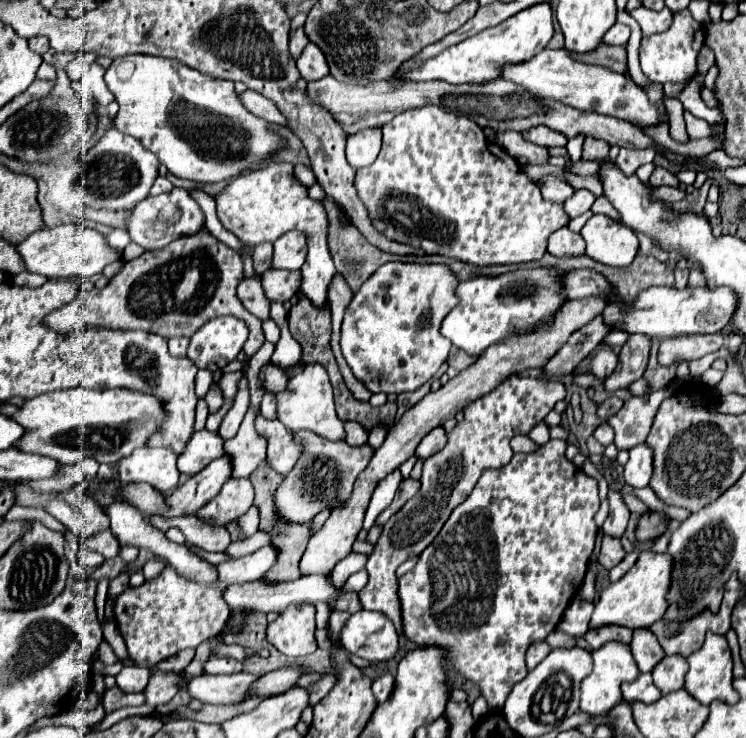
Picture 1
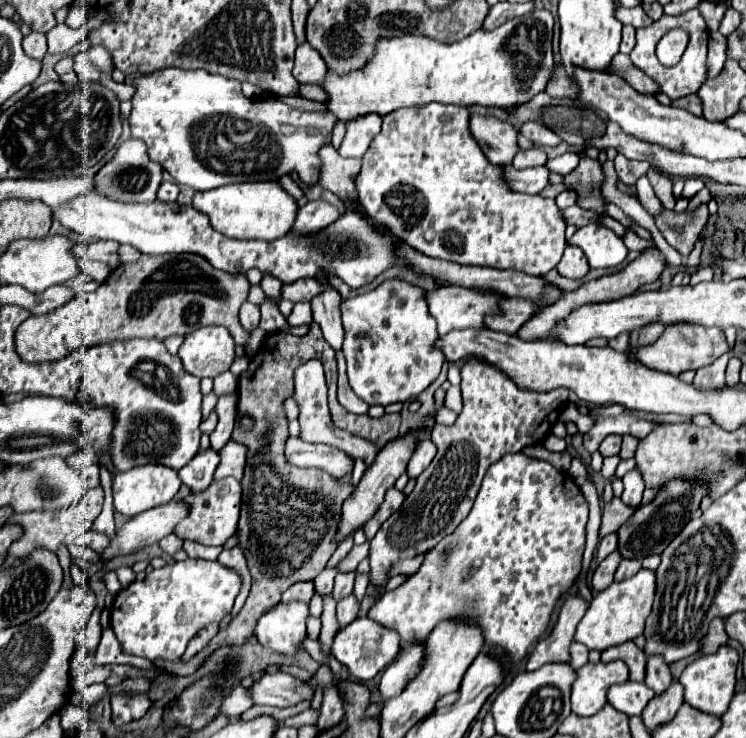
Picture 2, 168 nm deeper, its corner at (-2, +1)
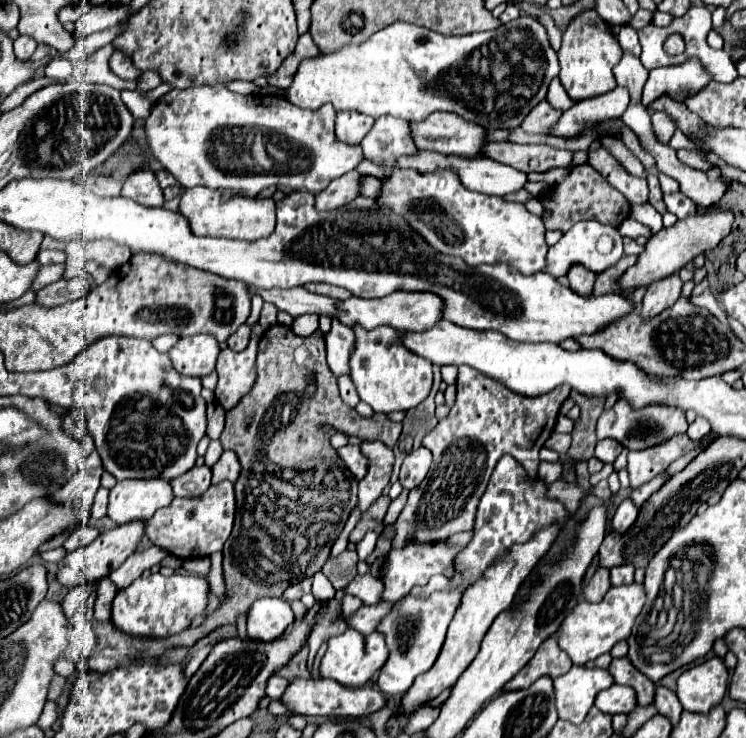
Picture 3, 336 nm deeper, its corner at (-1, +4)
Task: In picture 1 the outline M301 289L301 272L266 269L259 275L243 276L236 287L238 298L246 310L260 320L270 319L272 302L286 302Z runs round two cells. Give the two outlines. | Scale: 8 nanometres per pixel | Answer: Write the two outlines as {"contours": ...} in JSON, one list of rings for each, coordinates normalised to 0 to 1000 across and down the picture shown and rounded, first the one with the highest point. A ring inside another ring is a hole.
{"contours":[[[[357,364],[350,373],[354,400],[365,409],[383,409],[403,392],[403,369],[383,364]]],[[[342,370],[326,374],[316,389],[319,404],[327,411],[330,420],[349,434],[362,432],[362,413],[350,386],[350,373]]]]}

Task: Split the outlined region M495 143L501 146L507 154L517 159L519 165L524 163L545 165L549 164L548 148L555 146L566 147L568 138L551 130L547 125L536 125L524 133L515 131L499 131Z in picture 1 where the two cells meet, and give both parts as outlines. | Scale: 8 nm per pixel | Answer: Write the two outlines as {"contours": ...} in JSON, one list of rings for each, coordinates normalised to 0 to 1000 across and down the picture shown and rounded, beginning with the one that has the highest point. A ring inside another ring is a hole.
{"contours":[[[[718,169],[709,173],[702,178],[701,186],[713,195],[723,195],[723,198],[732,198],[733,201],[759,199],[759,194],[761,194],[761,187],[753,183],[752,179],[739,176],[733,169]]],[[[669,178],[664,194],[672,198],[680,209],[693,215],[696,224],[702,221],[731,224],[736,222],[737,209],[732,198],[713,195],[701,186],[701,180],[690,178]]]]}

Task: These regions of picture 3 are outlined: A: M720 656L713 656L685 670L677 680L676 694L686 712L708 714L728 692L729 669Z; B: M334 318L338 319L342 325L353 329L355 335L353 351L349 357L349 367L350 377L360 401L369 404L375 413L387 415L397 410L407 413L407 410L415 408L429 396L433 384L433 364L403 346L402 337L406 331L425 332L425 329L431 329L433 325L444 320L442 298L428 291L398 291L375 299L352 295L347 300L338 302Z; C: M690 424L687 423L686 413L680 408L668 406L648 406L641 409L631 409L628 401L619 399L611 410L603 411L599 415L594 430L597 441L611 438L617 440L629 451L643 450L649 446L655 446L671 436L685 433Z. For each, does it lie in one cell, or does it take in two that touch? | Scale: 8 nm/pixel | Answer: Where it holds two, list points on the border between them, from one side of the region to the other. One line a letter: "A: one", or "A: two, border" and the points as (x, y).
A: one
B: two, border (351, 328), (359, 325), (367, 330), (387, 324), (405, 331)
C: one

